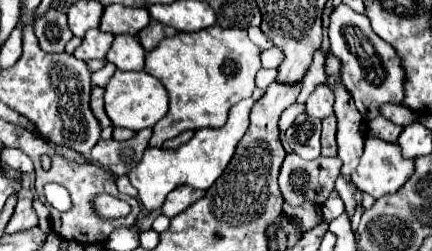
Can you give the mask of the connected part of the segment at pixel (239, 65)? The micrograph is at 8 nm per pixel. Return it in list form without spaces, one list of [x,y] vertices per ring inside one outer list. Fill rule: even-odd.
[[[211,26],[193,34],[179,32],[173,38],[165,38],[155,50],[147,52],[145,56],[145,72],[159,78],[165,90],[169,92],[169,112],[163,120],[159,120],[153,128],[153,136],[149,146],[161,148],[165,140],[179,136],[185,130],[197,130],[197,128],[221,128],[227,122],[227,114],[231,106],[235,106],[239,100],[249,98],[255,90],[255,74],[261,68],[259,60],[259,48],[251,44],[245,30],[227,30],[221,26]]]

